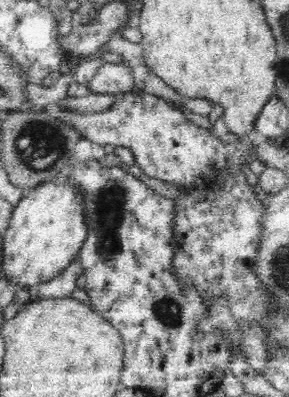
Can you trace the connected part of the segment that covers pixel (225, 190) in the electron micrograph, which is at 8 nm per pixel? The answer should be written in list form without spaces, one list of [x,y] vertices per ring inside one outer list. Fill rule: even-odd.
[[[132,91],[115,95],[115,103],[104,112],[61,109],[68,112],[64,123],[76,129],[80,138],[90,140],[92,144],[100,144],[101,147],[112,144],[130,148],[135,154],[135,164],[145,170],[147,176],[177,185],[184,192],[175,198],[175,204],[178,205],[178,220],[175,222],[178,242],[174,262],[180,277],[188,283],[194,283],[204,301],[211,306],[211,314],[202,324],[204,333],[224,326],[232,329],[233,334],[228,334],[228,338],[234,336],[241,340],[241,331],[236,325],[240,320],[258,328],[258,324],[265,321],[265,314],[270,310],[268,296],[264,296],[264,288],[256,284],[256,252],[257,245],[260,244],[260,218],[264,213],[265,204],[256,197],[256,189],[248,184],[246,175],[240,170],[242,164],[250,165],[253,159],[256,159],[250,155],[250,147],[246,145],[246,141],[224,144],[210,130],[189,122],[182,111],[174,107],[173,102],[147,92]],[[210,174],[215,175],[213,181],[206,179]]]

